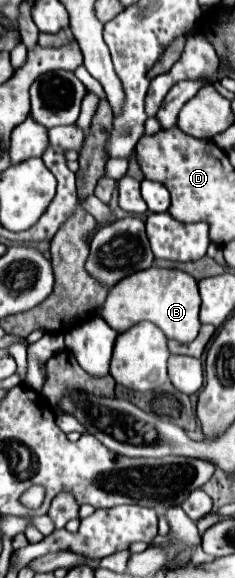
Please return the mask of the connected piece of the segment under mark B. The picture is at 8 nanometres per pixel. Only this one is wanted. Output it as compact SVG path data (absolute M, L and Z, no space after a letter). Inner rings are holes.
M152 266L144 272L134 272L132 276L120 280L116 288L108 290L106 302L102 306L102 318L118 334L142 320L150 320L166 334L166 338L188 344L198 336L200 330L198 310L200 310L198 282L192 276L188 276L182 270Z

